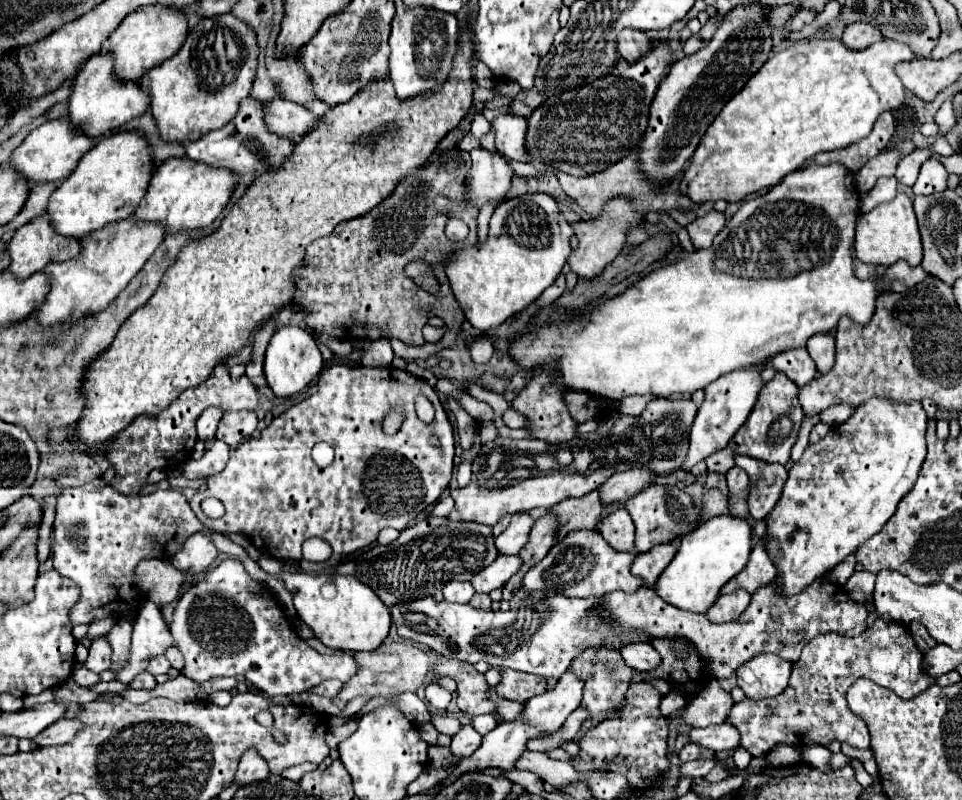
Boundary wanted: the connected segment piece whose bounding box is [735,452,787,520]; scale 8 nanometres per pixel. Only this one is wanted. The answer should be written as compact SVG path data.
M737 452L735 464L743 468L749 474L751 482L755 484L753 494L749 498L749 514L755 520L763 520L769 514L769 510L773 510L781 496L781 488L787 480L787 468L783 464L767 464Z

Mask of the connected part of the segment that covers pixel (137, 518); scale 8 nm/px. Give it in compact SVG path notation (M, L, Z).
M105 484L101 488L65 488L57 496L55 506L55 526L53 526L53 540L55 540L55 552L53 552L53 568L65 576L77 582L81 594L79 602L75 602L69 618L73 624L91 624L97 618L109 616L109 610L115 610L120 619L135 619L139 604L145 600L143 592L135 588L133 582L133 570L143 558L163 558L171 560L171 556L181 548L185 538L201 530L201 522L189 508L189 502L181 492L175 492L171 488L159 488L153 494L139 494L139 496L127 496L117 494L113 486Z

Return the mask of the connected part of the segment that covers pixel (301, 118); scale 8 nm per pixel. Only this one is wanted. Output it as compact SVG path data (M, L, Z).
M279 96L265 102L265 122L269 130L281 136L295 138L295 142L305 138L305 134L313 132L319 120L321 118L317 114L309 112L297 102L289 102Z

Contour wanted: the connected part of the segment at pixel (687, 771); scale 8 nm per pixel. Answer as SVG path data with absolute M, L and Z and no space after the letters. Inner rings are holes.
M715 758L711 760L693 760L693 762L685 762L681 764L679 768L679 778L685 778L685 776L691 776L691 778L699 778L699 776L707 776L709 770L717 764Z

